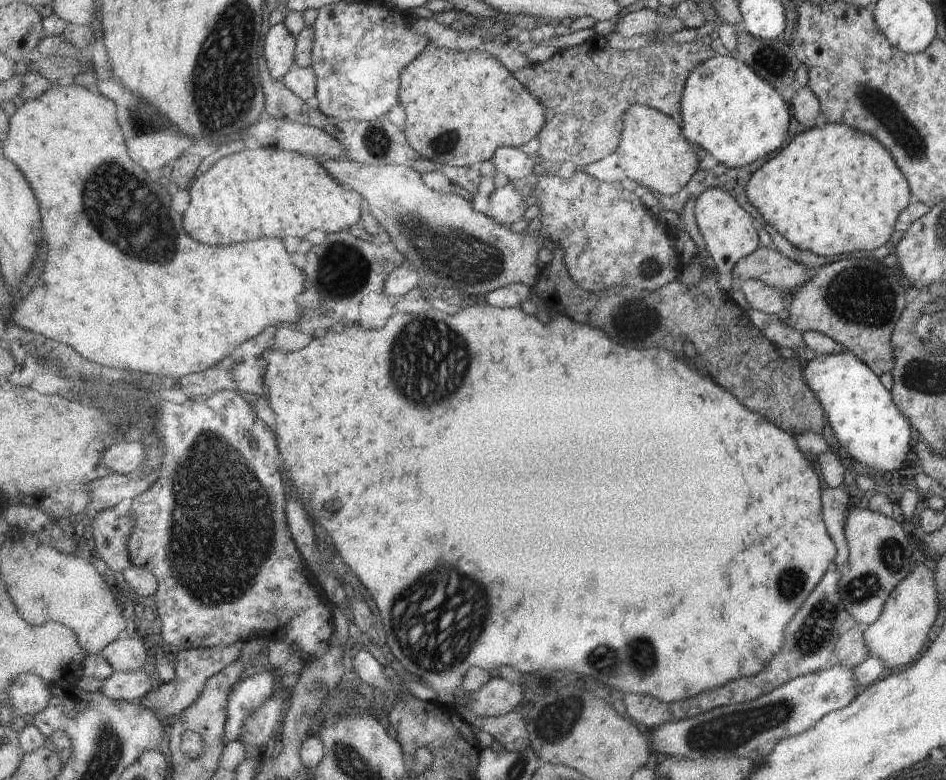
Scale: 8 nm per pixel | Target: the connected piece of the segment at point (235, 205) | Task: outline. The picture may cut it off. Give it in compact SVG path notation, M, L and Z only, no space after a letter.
M279 147L245 150L227 158L221 158L211 170L195 179L189 189L190 205L185 211L185 230L193 238L205 244L239 244L243 240L257 238L303 238L311 230L320 230L325 235L341 232L343 228L353 228L362 220L362 207L366 202L358 192L347 190L314 156L297 151L281 150Z

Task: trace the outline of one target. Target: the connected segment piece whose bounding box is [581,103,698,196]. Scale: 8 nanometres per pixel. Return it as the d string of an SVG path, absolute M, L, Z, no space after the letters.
M639 103L633 104L633 106L625 112L624 123L624 133L623 136L621 136L621 142L619 148L617 148L617 152L605 156L603 160L597 160L597 162L591 162L591 164L583 166L581 172L589 175L587 174L587 168L591 166L591 177L601 180L601 178L599 178L599 170L601 170L601 162L605 162L605 164L609 166L609 172L607 172L607 176L605 176L605 172L603 172L603 180L601 181L608 183L620 182L626 190L631 188L629 191L633 191L636 185L641 185L647 187L652 194L659 193L667 196L679 194L679 192L692 181L693 176L695 176L695 173L698 171L695 146L689 144L689 141L687 142L683 130L681 130L681 125L678 124L675 119L671 118L669 114Z

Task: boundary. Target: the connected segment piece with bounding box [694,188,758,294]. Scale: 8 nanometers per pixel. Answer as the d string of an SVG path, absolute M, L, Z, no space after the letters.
M704 189L697 196L694 207L699 234L703 237L708 252L708 262L717 273L717 286L731 294L731 274L733 265L757 248L757 232L753 228L751 216L735 202L727 190Z

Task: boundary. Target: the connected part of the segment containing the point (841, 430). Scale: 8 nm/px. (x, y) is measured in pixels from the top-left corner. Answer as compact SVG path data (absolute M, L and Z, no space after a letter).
M849 351L841 354L808 354L803 358L802 378L813 392L813 398L817 398L837 447L840 446L861 466L893 472L901 466L911 448L911 426L877 377Z

